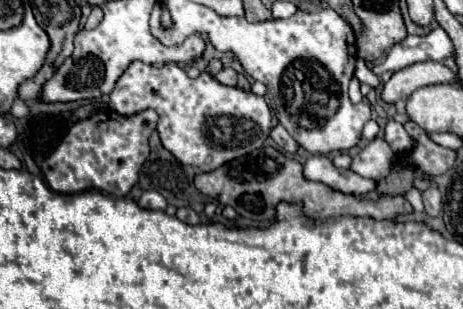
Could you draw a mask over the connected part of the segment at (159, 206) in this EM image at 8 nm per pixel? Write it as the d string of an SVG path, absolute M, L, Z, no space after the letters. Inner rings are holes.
M147 190L139 198L139 206L141 208L151 208L151 210L165 210L167 208L167 200L159 192Z

